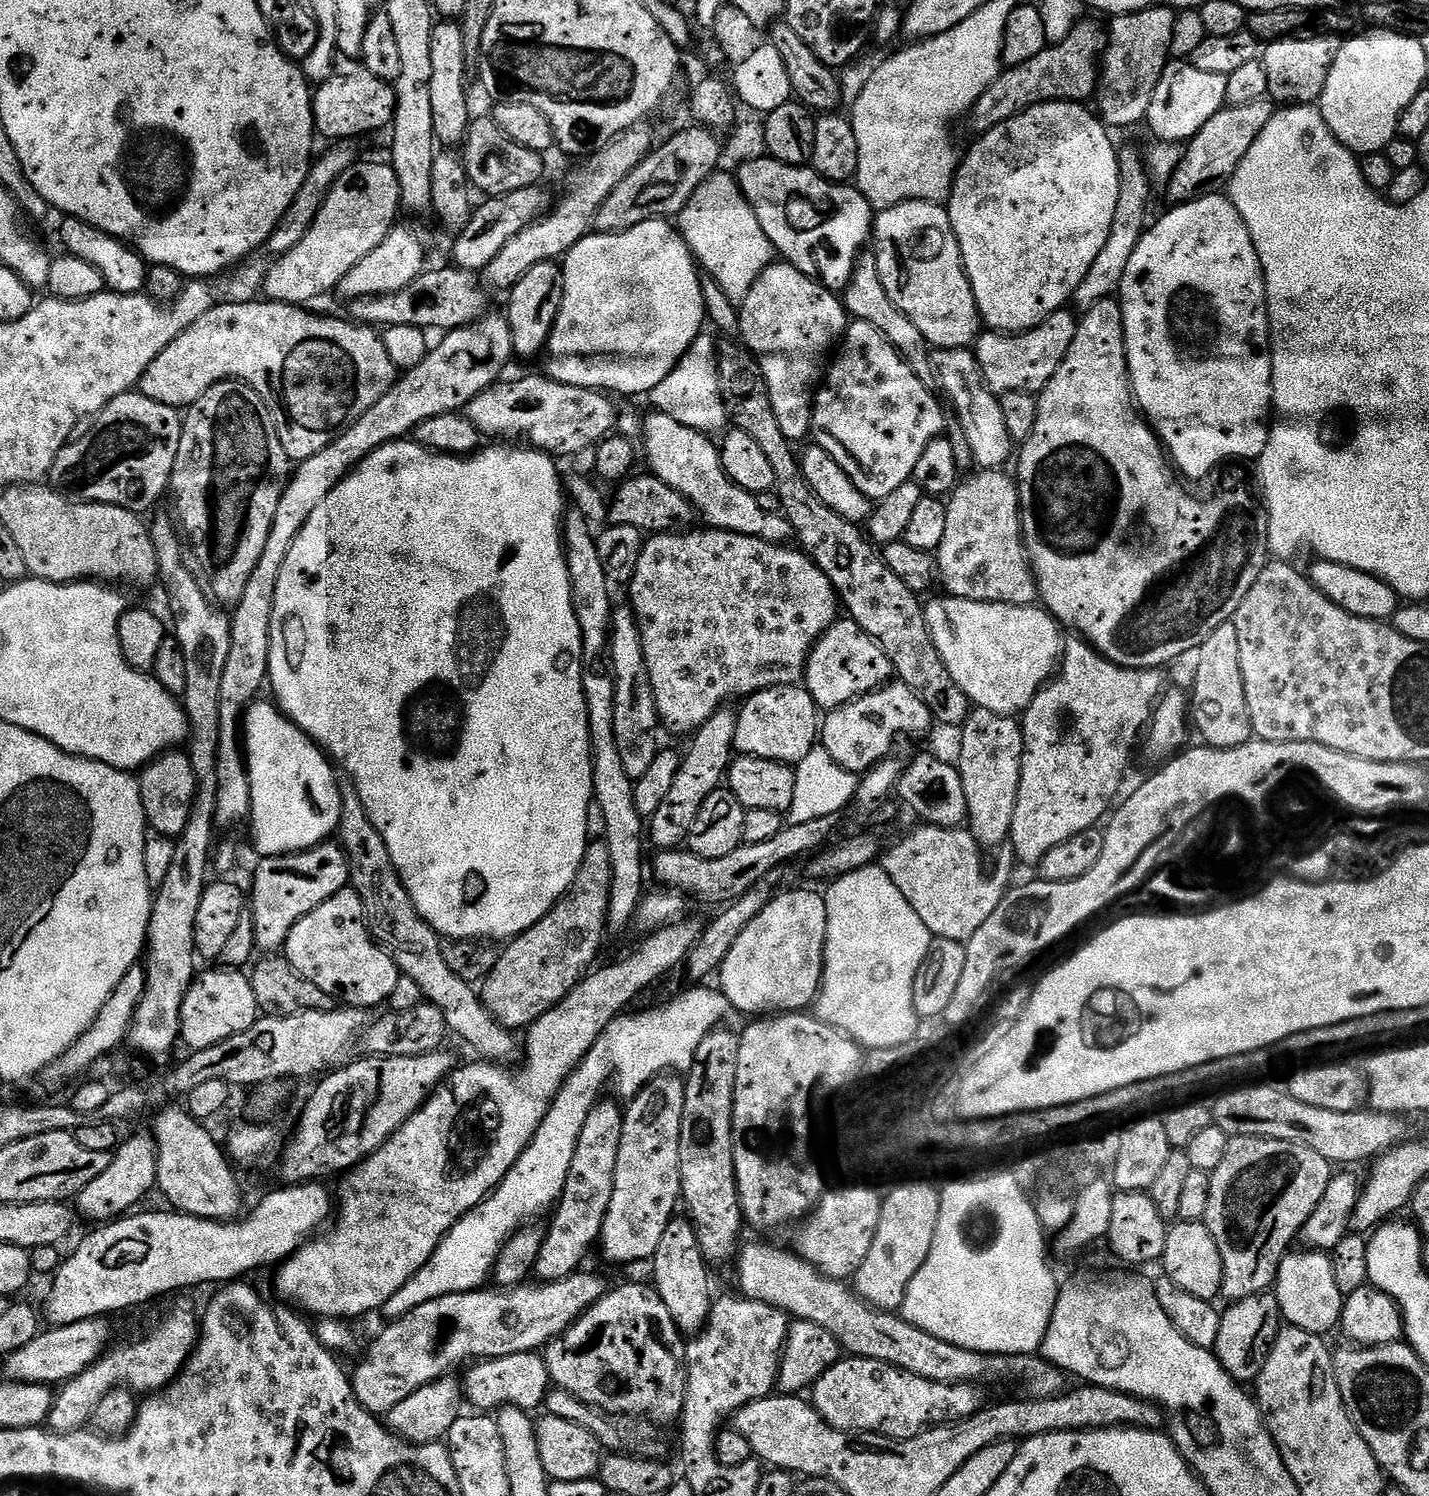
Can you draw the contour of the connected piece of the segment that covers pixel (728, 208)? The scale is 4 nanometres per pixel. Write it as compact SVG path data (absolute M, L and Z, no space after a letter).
M717 170L700 183L698 190L694 190L690 202L686 202L686 206L679 214L678 231L688 244L692 255L696 257L697 265L707 276L714 278L714 282L722 286L726 298L730 298L730 302L737 305L746 298L746 294L750 294L750 286L758 282L760 275L774 263L778 256L770 238L766 238L766 230L762 230L758 222L758 214L754 214L750 202L742 194L740 185L737 184L735 175L731 171Z

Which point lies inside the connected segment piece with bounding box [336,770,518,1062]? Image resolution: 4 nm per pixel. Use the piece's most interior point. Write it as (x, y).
(408, 940)

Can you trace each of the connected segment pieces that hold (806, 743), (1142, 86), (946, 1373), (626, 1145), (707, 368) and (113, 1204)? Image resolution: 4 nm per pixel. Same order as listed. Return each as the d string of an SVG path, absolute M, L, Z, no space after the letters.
M800 684L774 686L773 688L756 692L753 696L747 697L740 706L741 708L738 708L736 718L733 744L733 749L739 755L766 758L779 764L795 766L802 762L802 758L806 758L806 754L810 754L812 748L817 747L818 733L822 728L822 716L808 689Z
M1147 8L1141 12L1131 12L1125 16L1113 16L1106 28L1106 43L1098 65L1096 91L1094 93L1095 111L1108 128L1132 130L1135 124L1145 123L1150 110L1150 98L1158 87L1158 78L1162 78L1164 68L1170 62L1170 38L1174 38L1176 12L1171 8Z
M748 1244L739 1249L736 1264L736 1280L740 1283L739 1291L749 1300L766 1302L778 1310L788 1313L789 1317L806 1322L818 1322L825 1330L830 1330L834 1338L838 1338L841 1349L849 1357L861 1356L867 1360L886 1362L895 1368L906 1370L910 1374L918 1374L918 1378L930 1378L930 1382L943 1384L973 1384L978 1380L1020 1380L1024 1376L1024 1388L1032 1398L1054 1398L1064 1395L1069 1387L1069 1377L1060 1368L1055 1368L1040 1354L1017 1354L1006 1356L1003 1354L989 1354L975 1352L954 1346L950 1342L942 1342L942 1338L934 1338L934 1334L926 1334L918 1326L914 1326L903 1315L892 1310L876 1308L867 1300L860 1297L860 1293L853 1290L845 1281L835 1280L832 1276L825 1276L803 1256L795 1251L783 1252L772 1244Z
M676 1074L657 1076L627 1105L622 1126L622 1146L618 1146L620 1167L614 1174L614 1199L606 1214L602 1233L602 1248L608 1256L624 1260L627 1256L640 1256L643 1252L655 1253L666 1226L674 1219L672 1212L682 1200L680 1190L680 1159L678 1146L682 1134L682 1106L684 1105L684 1080Z
M701 334L694 338L690 350L686 350L686 354L674 366L674 370L670 370L670 374L666 374L666 378L658 382L658 386L650 393L651 407L655 411L664 412L670 418L674 418L674 422L682 422L682 426L690 426L705 434L716 434L716 431L719 433L729 423L728 411L722 402L722 390L718 386L718 340L715 335L712 336Z
M145 1134L127 1140L128 1137L112 1153L110 1166L106 1166L106 1170L102 1170L102 1174L98 1174L98 1178L94 1178L94 1182L90 1182L90 1186L86 1186L74 1198L75 1211L79 1215L81 1212L88 1220L97 1220L97 1225L103 1226L131 1213L137 1207L135 1204L146 1199L148 1191L156 1188L158 1154L155 1139Z

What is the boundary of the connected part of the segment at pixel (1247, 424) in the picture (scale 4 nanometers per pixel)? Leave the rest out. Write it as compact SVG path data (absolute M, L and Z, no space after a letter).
M1224 194L1200 196L1185 204L1177 204L1167 209L1169 212L1151 226L1146 227L1140 241L1134 248L1134 254L1127 263L1118 291L1120 309L1124 319L1124 349L1128 355L1128 380L1132 384L1132 398L1136 407L1146 417L1153 432L1160 438L1177 473L1185 481L1204 480L1223 460L1255 461L1266 450L1270 431L1270 413L1272 402L1272 331L1268 325L1268 295L1262 262L1258 258L1258 250L1254 250L1254 242L1250 238L1250 230L1238 214L1231 199Z

